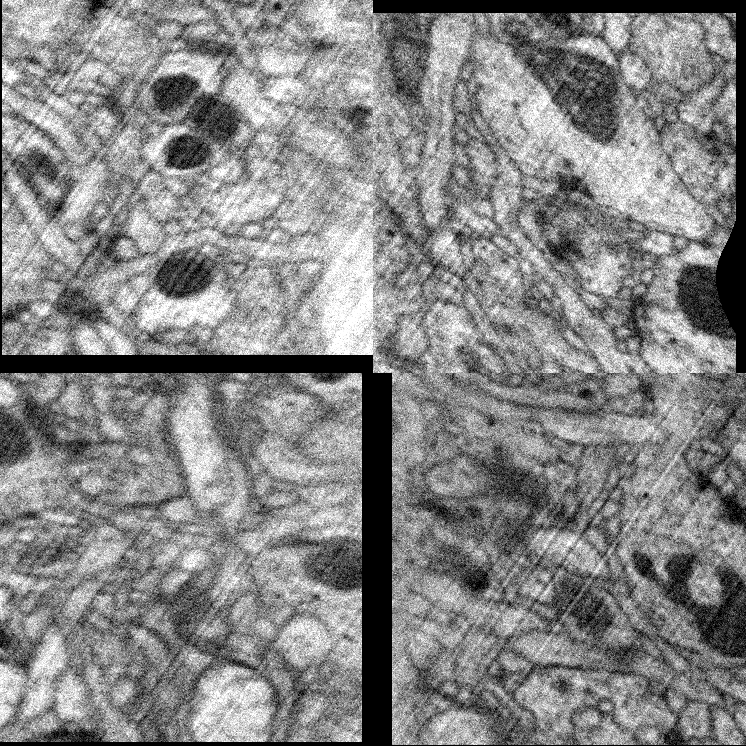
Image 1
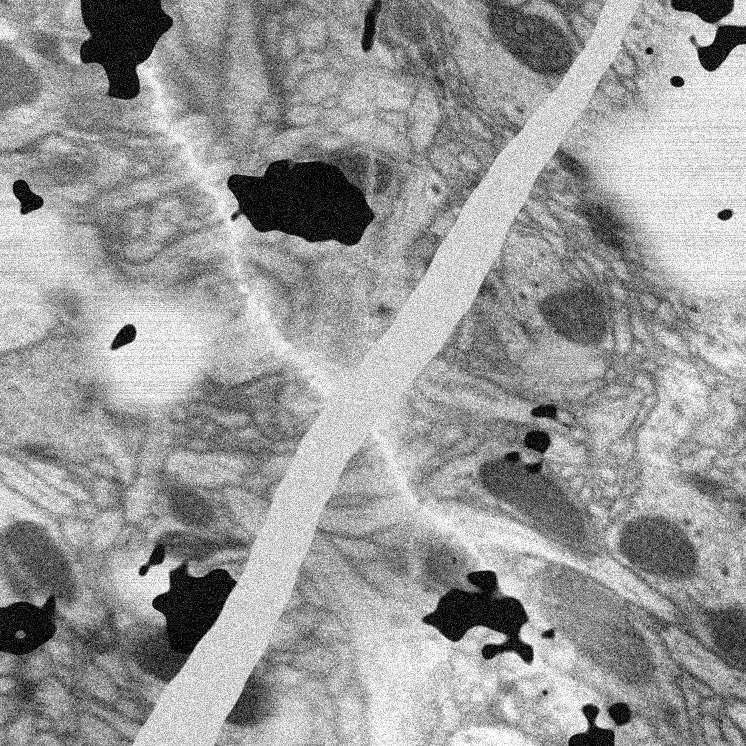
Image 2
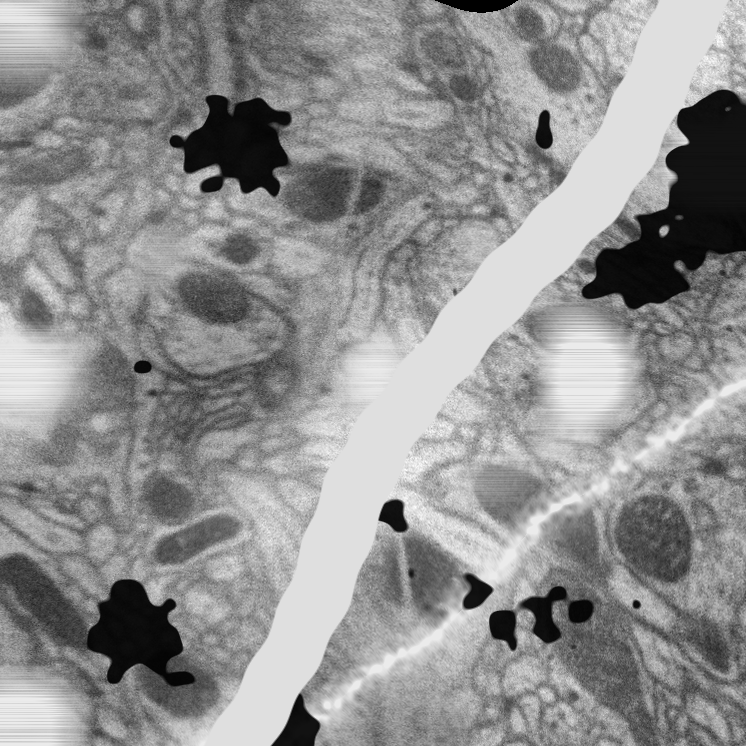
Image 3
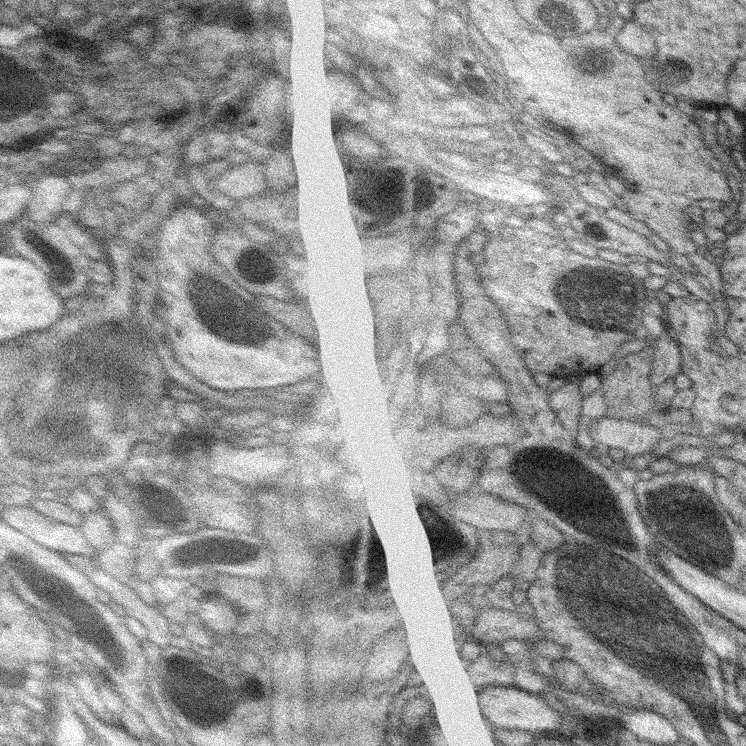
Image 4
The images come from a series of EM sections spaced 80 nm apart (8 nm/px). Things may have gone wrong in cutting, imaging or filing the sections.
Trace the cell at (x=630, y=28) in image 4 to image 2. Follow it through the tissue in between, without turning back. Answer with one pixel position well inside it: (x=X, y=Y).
(x=622, y=60)

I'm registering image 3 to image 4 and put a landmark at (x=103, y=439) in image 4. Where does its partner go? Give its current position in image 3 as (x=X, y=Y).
(x=112, y=441)

